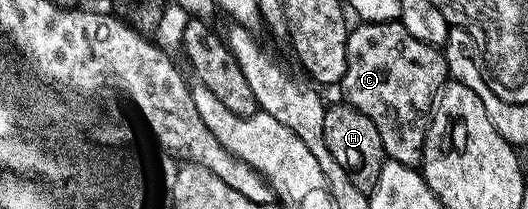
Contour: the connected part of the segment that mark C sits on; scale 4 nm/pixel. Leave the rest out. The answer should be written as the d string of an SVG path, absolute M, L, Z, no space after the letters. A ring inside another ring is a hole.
M360 21L349 30L346 45L346 73L342 80L344 87L343 102L357 107L374 125L378 125L378 133L382 137L385 156L404 166L415 168L424 157L424 137L426 122L416 111L416 103L434 103L446 80L449 78L447 61L435 46L416 40L407 32L401 22L370 23ZM424 55L428 55L428 79L416 79L416 67L424 67Z

